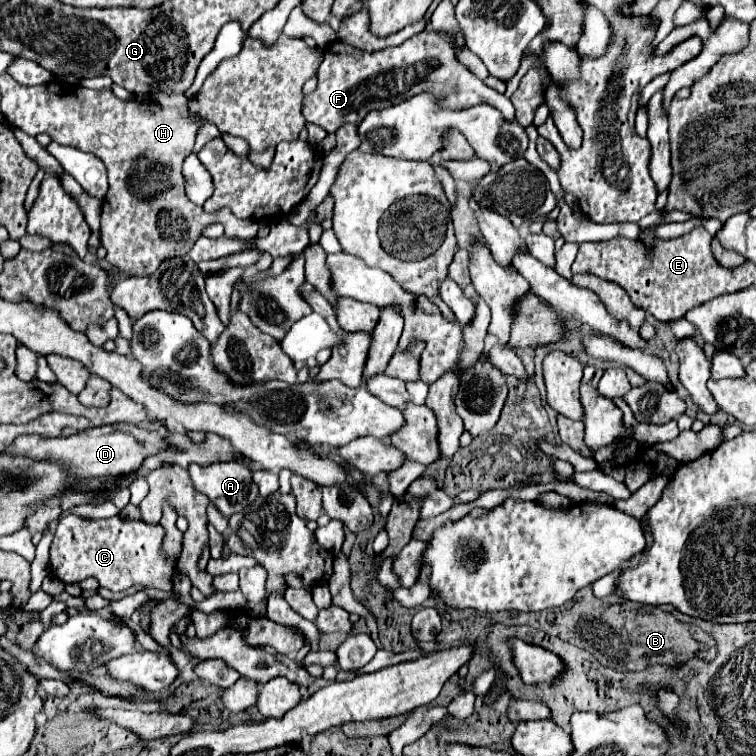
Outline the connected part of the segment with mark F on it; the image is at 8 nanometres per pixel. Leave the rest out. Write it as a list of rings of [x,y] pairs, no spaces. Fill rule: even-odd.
[[[429,30],[413,34],[397,48],[385,48],[379,52],[365,52],[337,40],[327,46],[317,78],[319,84],[315,92],[305,96],[301,112],[307,122],[321,126],[329,134],[337,132],[345,124],[359,124],[371,110],[385,110],[417,96],[419,92],[431,92],[439,96],[441,104],[449,108],[491,104],[499,108],[507,120],[515,120],[511,100],[497,90],[487,88],[455,58],[447,38]],[[373,74],[379,74],[379,80],[375,80]]]

